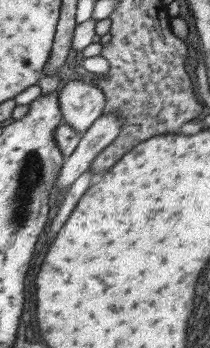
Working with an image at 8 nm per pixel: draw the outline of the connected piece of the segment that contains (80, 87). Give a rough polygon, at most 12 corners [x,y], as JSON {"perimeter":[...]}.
{"perimeter":[[87,79],[58,94],[62,124],[85,134],[105,108],[106,96]]}

